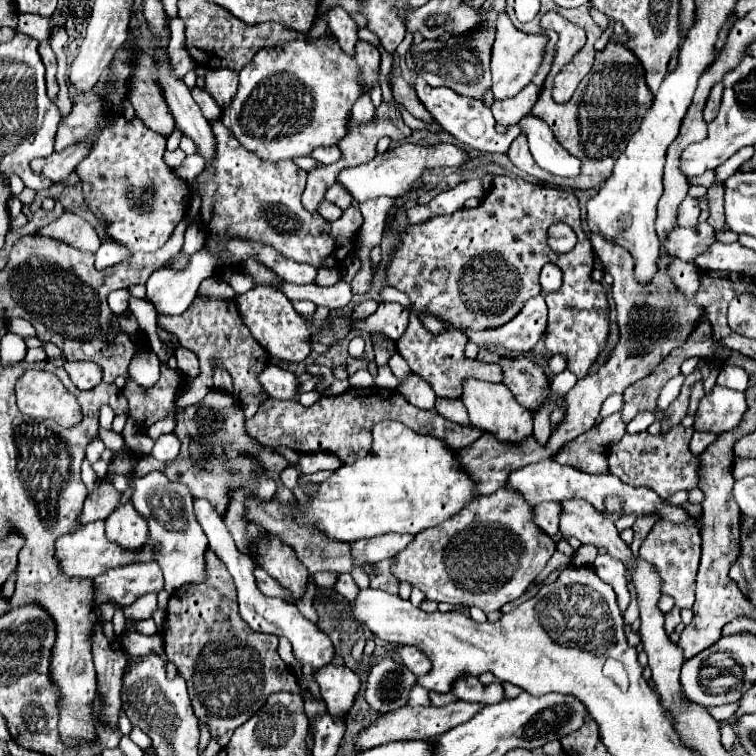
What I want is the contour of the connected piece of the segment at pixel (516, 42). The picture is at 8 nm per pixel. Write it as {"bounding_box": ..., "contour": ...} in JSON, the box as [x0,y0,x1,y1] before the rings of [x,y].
{"bounding_box":[491,13,549,99],"contour":[[[507,13],[499,15],[497,23],[497,37],[493,45],[493,57],[491,57],[491,75],[493,75],[493,95],[495,99],[507,99],[515,97],[531,79],[537,75],[543,57],[545,57],[545,45],[549,37],[539,35],[539,39],[529,39],[527,33],[515,29],[515,25],[509,21]]]}

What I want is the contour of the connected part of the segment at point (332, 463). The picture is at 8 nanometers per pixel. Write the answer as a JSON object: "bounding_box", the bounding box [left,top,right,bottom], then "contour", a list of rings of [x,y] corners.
{"bounding_box":[299,453,341,475],"contour":[[[299,453],[299,469],[307,475],[317,471],[335,471],[341,465],[341,459],[335,453]]]}

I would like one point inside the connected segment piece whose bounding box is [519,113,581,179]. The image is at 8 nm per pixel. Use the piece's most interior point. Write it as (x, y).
(548, 154)

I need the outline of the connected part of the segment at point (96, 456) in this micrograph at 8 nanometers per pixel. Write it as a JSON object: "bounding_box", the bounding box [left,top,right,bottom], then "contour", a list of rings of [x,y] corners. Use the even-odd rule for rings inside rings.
{"bounding_box":[86,439,106,465],"contour":[[[96,439],[92,441],[86,449],[86,459],[93,465],[95,462],[100,460],[102,452],[106,449],[104,443],[101,439]]]}

